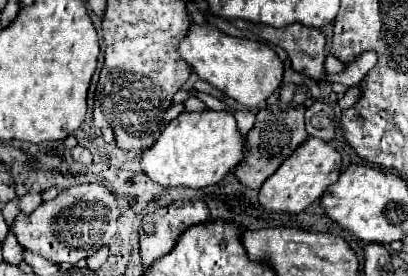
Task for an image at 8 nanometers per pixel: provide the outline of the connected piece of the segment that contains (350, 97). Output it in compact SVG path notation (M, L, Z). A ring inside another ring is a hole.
M349 87L347 93L339 99L339 109L349 109L349 107L359 99L359 95L361 95L361 93L359 93L357 87Z

